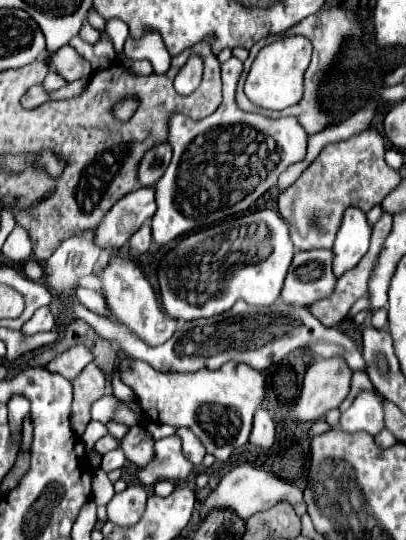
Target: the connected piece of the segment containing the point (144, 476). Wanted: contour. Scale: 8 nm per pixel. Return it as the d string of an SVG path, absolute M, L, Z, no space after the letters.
M177 436L161 438L155 442L155 456L147 466L137 472L141 484L151 486L161 480L183 482L195 472L195 466L183 456L181 442Z

